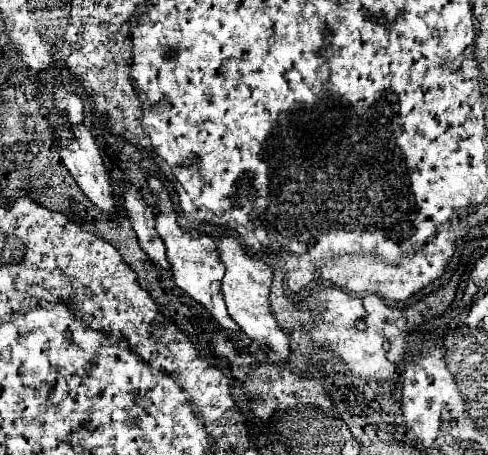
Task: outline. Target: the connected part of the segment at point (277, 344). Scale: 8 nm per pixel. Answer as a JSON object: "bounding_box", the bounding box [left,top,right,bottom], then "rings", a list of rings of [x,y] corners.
{"bounding_box":[217,236,291,362],"rings":[[[223,236],[217,248],[221,252],[221,262],[227,268],[223,278],[223,296],[225,296],[231,318],[241,326],[241,330],[249,338],[253,338],[255,342],[263,346],[269,346],[281,358],[281,362],[287,362],[291,356],[291,334],[275,320],[271,312],[271,304],[269,304],[269,292],[271,292],[269,288],[273,282],[273,270],[267,264],[247,256],[245,250],[239,246],[239,242],[231,236]]]}

